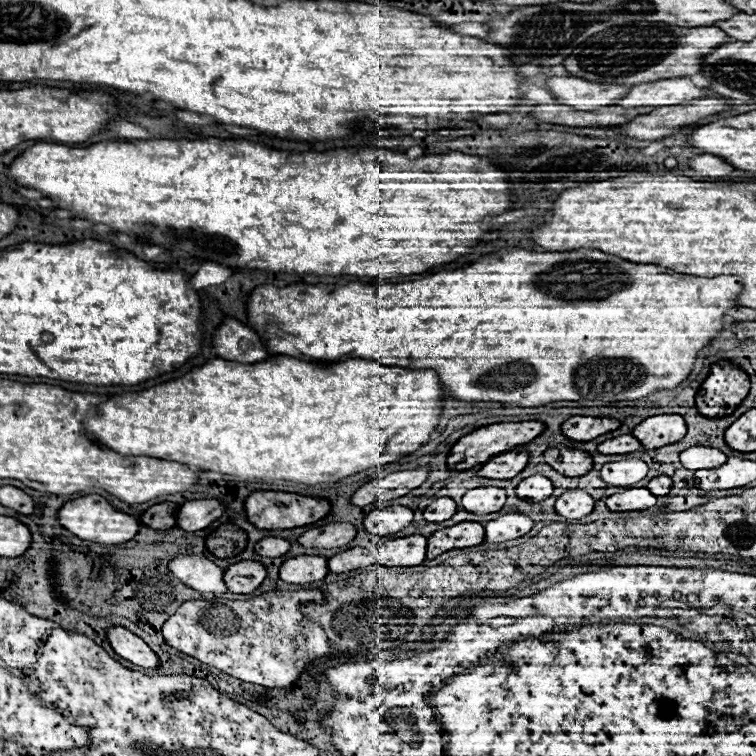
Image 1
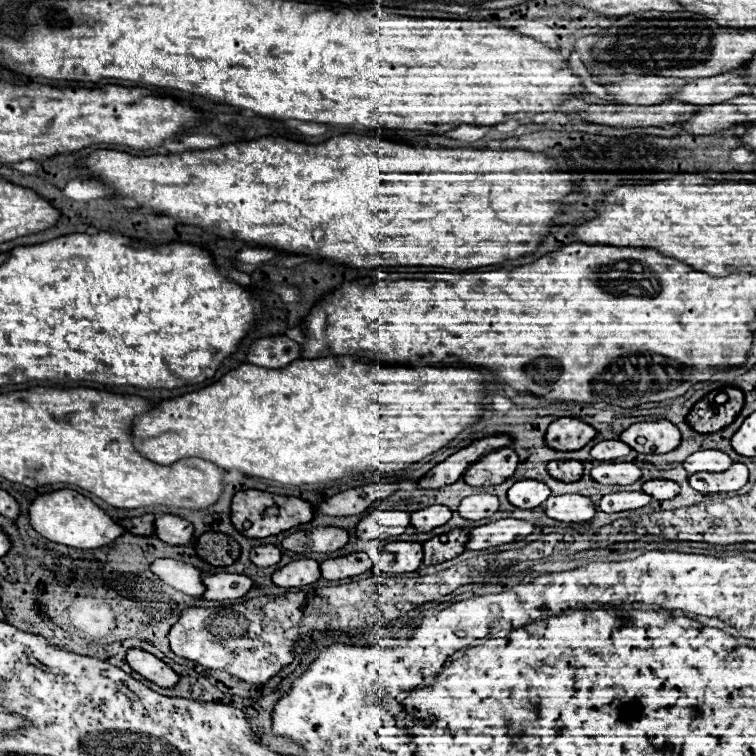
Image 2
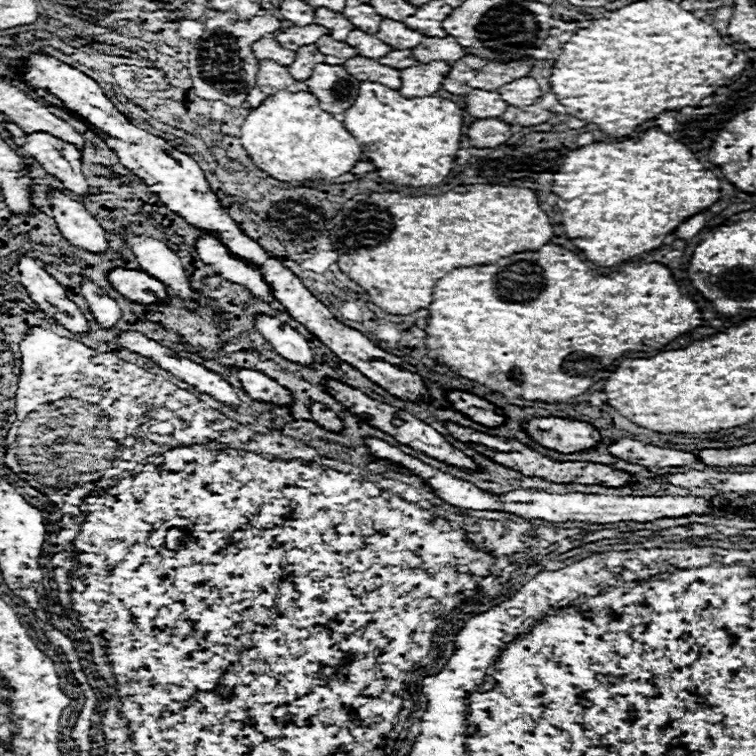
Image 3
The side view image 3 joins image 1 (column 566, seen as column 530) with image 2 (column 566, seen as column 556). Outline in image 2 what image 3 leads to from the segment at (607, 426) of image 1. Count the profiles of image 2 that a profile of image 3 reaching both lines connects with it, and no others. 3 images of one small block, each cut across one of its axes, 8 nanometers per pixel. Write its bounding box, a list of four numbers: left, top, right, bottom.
[546,418,596,452]

